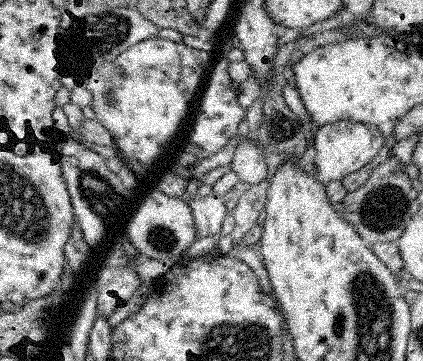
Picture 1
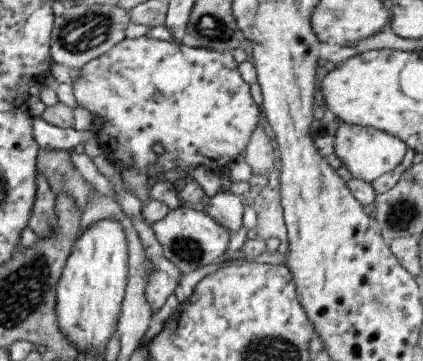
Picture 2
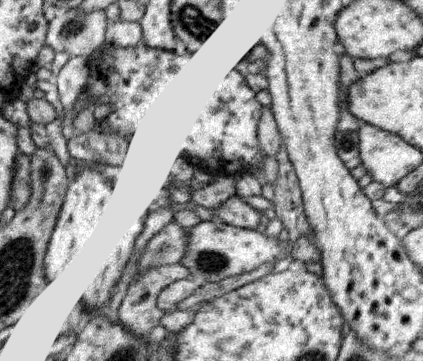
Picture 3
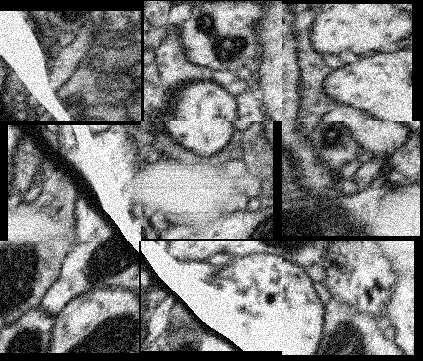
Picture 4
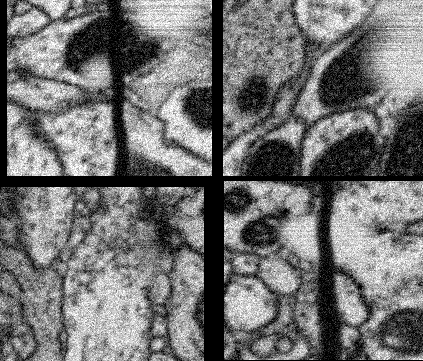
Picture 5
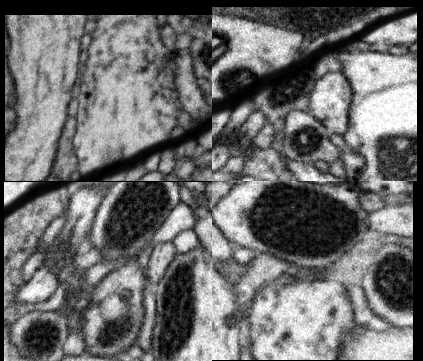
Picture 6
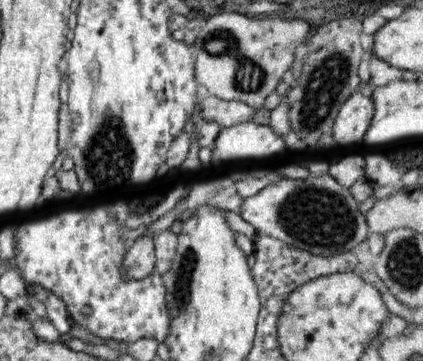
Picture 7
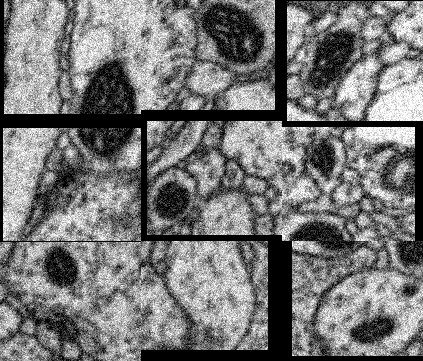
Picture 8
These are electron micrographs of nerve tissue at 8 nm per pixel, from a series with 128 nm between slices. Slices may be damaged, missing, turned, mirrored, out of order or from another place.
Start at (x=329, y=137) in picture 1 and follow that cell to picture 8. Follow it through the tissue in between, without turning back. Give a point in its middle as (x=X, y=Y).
(x=353, y=93)

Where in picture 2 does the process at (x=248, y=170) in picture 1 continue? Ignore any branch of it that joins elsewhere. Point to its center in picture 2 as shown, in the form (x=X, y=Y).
(x=259, y=157)

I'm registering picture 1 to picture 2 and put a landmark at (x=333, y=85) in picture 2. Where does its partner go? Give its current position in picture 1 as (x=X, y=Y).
(x=315, y=74)

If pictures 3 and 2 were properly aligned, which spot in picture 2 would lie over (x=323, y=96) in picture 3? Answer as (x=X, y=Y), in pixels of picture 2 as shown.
(x=306, y=87)

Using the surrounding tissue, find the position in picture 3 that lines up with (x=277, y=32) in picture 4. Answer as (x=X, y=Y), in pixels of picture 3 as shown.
(x=294, y=35)

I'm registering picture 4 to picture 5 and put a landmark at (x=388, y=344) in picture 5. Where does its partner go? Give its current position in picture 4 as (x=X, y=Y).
(x=410, y=157)

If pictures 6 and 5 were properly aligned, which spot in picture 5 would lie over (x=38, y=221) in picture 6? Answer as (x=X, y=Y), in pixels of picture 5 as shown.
(x=271, y=49)

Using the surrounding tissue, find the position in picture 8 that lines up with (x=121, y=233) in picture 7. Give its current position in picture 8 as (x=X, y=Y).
(x=125, y=256)

